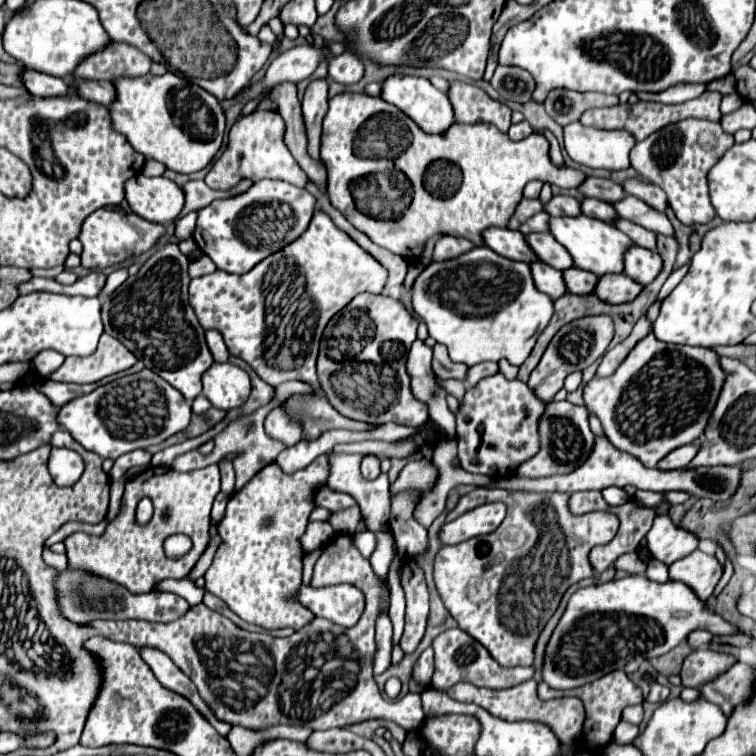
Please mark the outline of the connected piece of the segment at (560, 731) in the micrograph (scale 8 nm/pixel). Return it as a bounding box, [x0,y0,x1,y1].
[447,679,585,745]

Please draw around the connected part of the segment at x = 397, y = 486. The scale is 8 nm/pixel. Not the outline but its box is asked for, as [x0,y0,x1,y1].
[391,459,437,493]

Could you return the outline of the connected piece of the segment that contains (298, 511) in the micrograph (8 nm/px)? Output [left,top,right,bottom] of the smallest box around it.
[205,455,329,631]

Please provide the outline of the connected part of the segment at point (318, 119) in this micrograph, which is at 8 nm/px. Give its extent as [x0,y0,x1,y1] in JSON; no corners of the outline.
[303,79,327,161]

